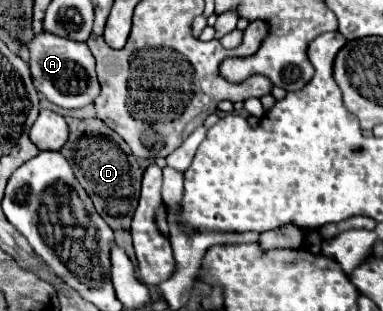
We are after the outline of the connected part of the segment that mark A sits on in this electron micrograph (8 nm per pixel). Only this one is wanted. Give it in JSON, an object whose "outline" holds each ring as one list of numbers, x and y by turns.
{"outline":[[48,32,36,34,30,44,30,74,36,90,44,94,52,104,60,108,84,108,94,102,100,94,100,84,94,70,92,52,84,42,74,42,68,38,60,38]]}

